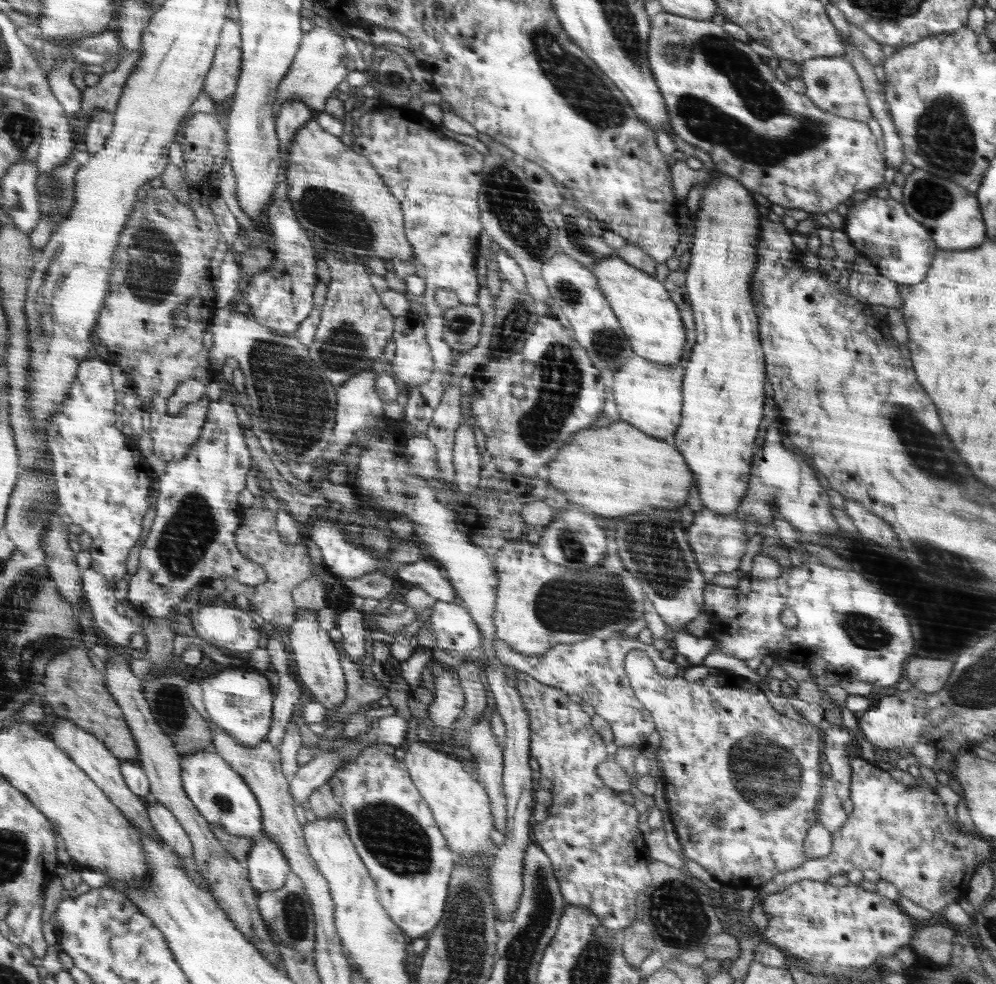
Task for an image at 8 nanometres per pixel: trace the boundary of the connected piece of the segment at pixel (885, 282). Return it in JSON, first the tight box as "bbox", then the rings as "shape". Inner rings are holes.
{"bbox":[847,272,903,313],"shape":[[[853,272],[847,289],[856,300],[878,307],[882,313],[890,307],[902,310],[903,304],[899,302],[899,285],[880,274],[872,276]]]}

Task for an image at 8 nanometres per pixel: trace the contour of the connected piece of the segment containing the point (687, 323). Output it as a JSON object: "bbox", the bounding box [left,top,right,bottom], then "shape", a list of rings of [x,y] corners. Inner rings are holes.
{"bbox":[662,269,698,364],"shape":[[[684,269],[670,271],[666,281],[662,284],[670,299],[676,304],[678,313],[687,331],[687,344],[683,348],[682,364],[690,358],[695,343],[698,342],[698,333],[696,332],[695,309],[692,308],[691,293],[687,287],[687,272]]]}

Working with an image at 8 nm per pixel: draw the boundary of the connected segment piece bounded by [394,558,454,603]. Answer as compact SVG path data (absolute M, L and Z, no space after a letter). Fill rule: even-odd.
M423 558L406 567L395 569L396 577L424 589L436 601L454 603L454 591L450 581L446 578L445 570Z

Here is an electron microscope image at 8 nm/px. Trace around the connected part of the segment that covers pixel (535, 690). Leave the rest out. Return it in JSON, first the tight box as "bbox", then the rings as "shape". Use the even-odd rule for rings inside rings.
{"bbox":[516,673,652,937],"shape":[[[516,673],[518,681],[516,690],[527,709],[531,729],[532,756],[540,766],[540,775],[549,778],[552,787],[552,804],[548,808],[545,820],[537,822],[533,842],[552,859],[556,875],[562,885],[563,895],[570,905],[585,906],[599,915],[607,932],[614,937],[621,936],[622,930],[628,928],[636,918],[636,896],[652,880],[648,874],[648,856],[646,842],[638,830],[638,810],[630,804],[624,804],[607,783],[599,776],[598,766],[606,758],[604,739],[592,726],[590,714],[586,714],[578,703],[572,702],[563,690],[548,686],[526,673]]]}

